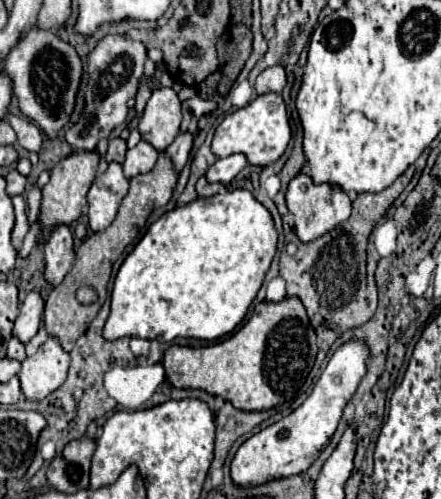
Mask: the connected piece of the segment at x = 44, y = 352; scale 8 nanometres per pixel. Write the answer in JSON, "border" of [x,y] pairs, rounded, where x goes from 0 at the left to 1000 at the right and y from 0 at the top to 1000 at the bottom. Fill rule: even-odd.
{"border":[[[116,673],[75,713],[52,721],[52,737],[43,745],[52,790],[70,802],[93,802],[129,782],[152,758],[156,725],[156,705],[143,701],[129,673]]]}

